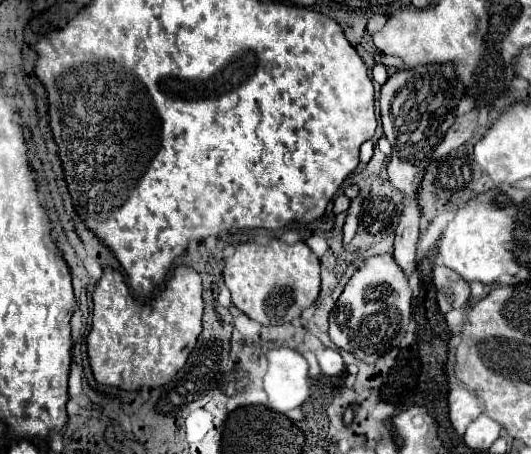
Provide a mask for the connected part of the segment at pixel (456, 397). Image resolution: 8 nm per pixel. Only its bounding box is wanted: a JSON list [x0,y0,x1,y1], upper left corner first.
[448,387,482,435]

